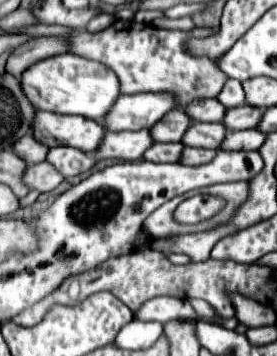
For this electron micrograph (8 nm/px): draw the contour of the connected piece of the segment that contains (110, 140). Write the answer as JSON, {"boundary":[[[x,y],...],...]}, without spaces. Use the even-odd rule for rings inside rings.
{"boundary":[[[120,131],[120,133],[106,133],[102,139],[102,147],[94,153],[94,159],[122,159],[122,161],[138,161],[142,153],[152,145],[150,133],[142,131]]]}

